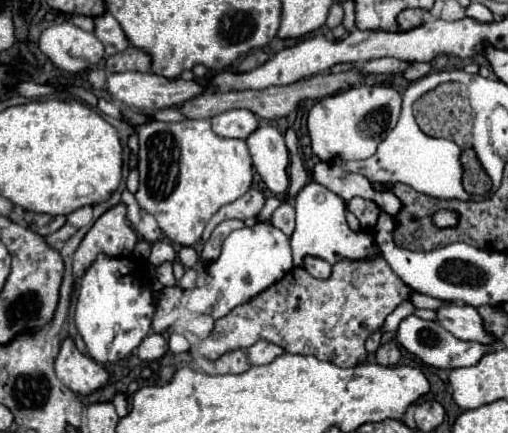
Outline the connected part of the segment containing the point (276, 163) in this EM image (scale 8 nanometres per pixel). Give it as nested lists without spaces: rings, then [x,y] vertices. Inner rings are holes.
[[[261,126],[247,138],[253,168],[271,194],[281,196],[289,188],[289,152],[283,134],[273,126]]]

